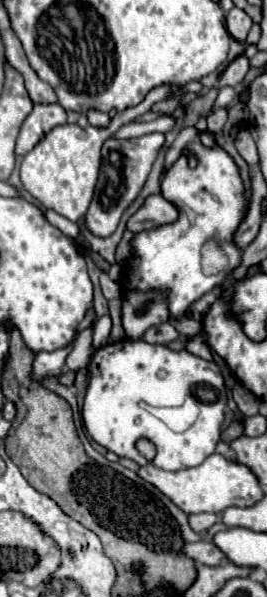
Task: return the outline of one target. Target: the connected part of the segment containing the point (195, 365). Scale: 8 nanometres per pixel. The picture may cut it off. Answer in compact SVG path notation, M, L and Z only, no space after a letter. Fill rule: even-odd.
M123 339L97 349L91 357L83 421L87 433L101 447L117 453L119 457L145 465L147 459L137 451L137 441L149 439L157 449L153 465L165 471L179 471L203 463L215 451L225 417L225 405L227 391L223 385L223 375L213 361L205 361L187 349L173 351L165 345L155 345L141 339ZM187 395L201 403L201 407L193 427L183 433L171 431L147 409L141 409L141 403L151 407L179 407Z

